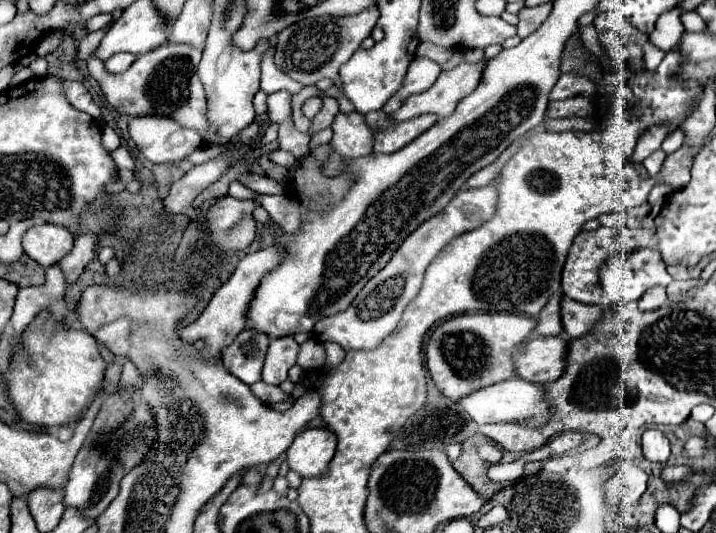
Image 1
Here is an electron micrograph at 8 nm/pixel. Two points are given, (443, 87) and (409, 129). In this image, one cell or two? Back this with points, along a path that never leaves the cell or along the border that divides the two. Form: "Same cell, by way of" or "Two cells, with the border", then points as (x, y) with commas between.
Two cells, with the border (391, 117), (391, 119), (397, 121), (409, 120), (410, 118), (421, 116), (422, 114), (427, 113), (437, 114), (439, 117)

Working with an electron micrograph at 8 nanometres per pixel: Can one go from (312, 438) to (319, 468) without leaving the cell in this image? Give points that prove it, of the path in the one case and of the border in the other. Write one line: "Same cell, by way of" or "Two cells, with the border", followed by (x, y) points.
Same cell, by way of (315, 449)

